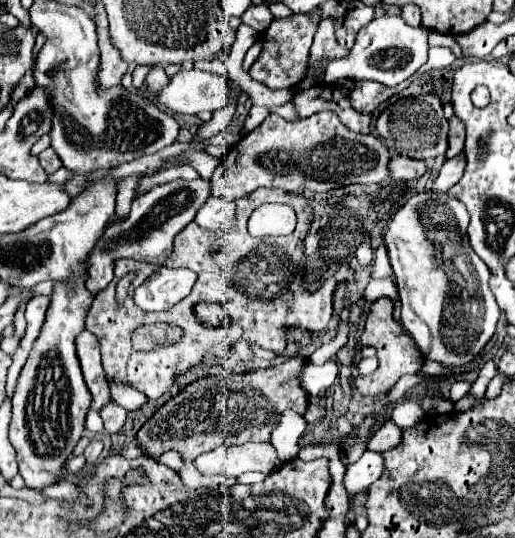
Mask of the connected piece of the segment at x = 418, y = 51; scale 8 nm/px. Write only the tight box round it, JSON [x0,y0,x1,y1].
[325,16,427,86]

